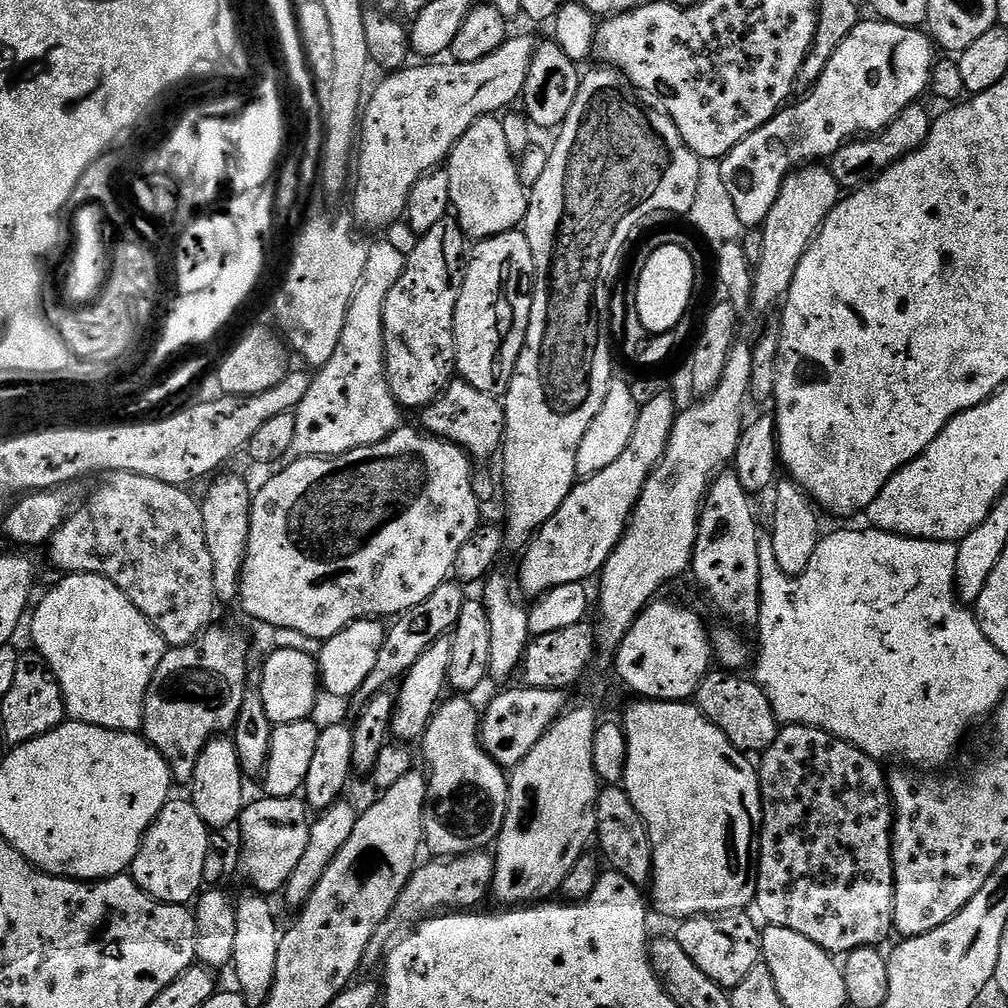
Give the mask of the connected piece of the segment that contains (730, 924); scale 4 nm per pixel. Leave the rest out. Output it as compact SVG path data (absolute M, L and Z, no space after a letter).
M741 910L720 912L717 916L690 916L681 919L677 923L680 925L677 926L676 932L674 931L674 939L678 946L682 946L682 950L686 950L686 955L694 961L694 966L698 966L698 970L702 970L702 974L706 974L710 982L718 982L718 986L726 990L736 988L738 982L742 982L742 978L746 978L746 974L750 974L750 970L754 970L754 966L762 960L762 932L759 927L756 929L757 921L752 921L748 914L747 911Z

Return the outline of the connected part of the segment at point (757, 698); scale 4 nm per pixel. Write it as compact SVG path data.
M712 670L704 677L697 690L694 703L701 714L742 753L763 754L772 745L778 731L778 721L770 706L770 698L760 689L755 679L744 677L732 670Z

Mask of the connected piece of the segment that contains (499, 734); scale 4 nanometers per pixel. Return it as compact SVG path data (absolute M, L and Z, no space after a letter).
M523 686L498 693L489 702L488 709L483 709L480 721L480 742L486 754L490 754L502 769L517 768L522 758L526 758L526 754L530 754L530 750L534 750L536 743L547 734L553 722L564 715L569 707L568 696L564 690L538 690Z

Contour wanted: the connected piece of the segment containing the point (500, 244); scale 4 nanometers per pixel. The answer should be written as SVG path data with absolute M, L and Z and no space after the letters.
M523 231L503 232L479 241L466 260L464 281L454 314L456 371L474 390L500 398L514 378L522 346L526 342L532 289L536 279L534 254Z

